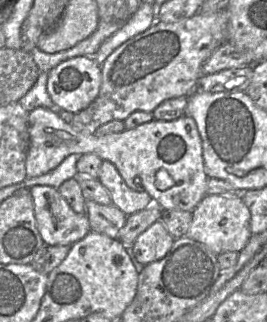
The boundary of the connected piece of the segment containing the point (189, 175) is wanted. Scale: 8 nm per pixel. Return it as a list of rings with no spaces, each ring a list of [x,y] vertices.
[[[37,107],[29,112],[29,149],[26,176],[33,178],[55,169],[70,154],[94,153],[115,165],[128,187],[145,191],[162,210],[192,212],[207,195],[202,140],[195,120],[183,115],[172,121],[153,119],[133,129],[96,135],[65,122],[57,109]]]

